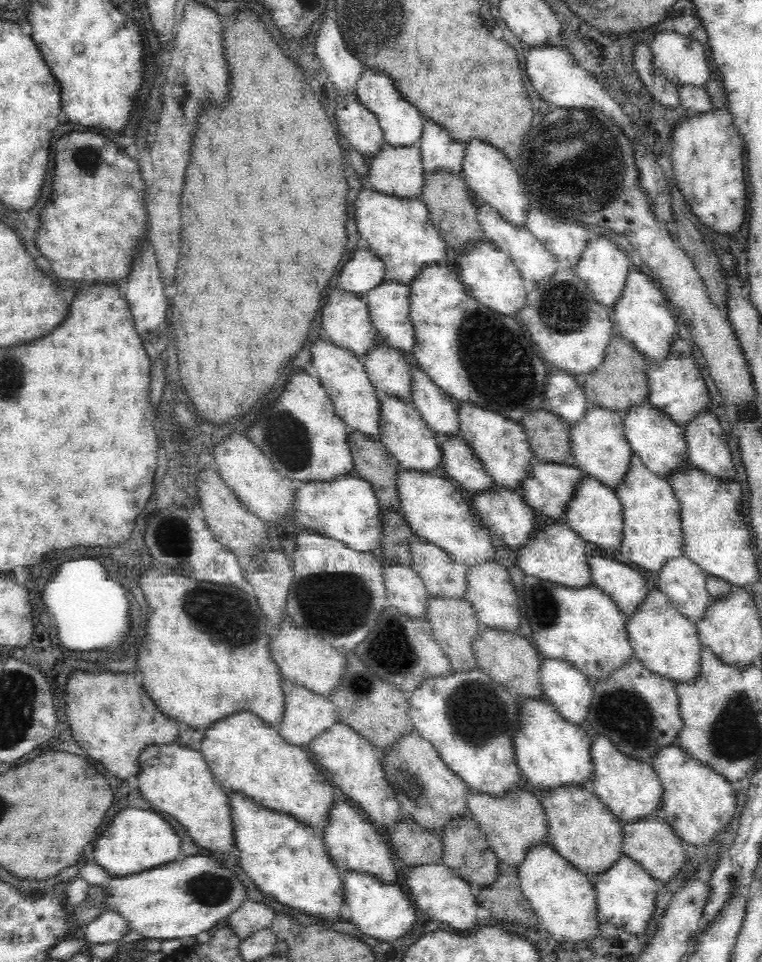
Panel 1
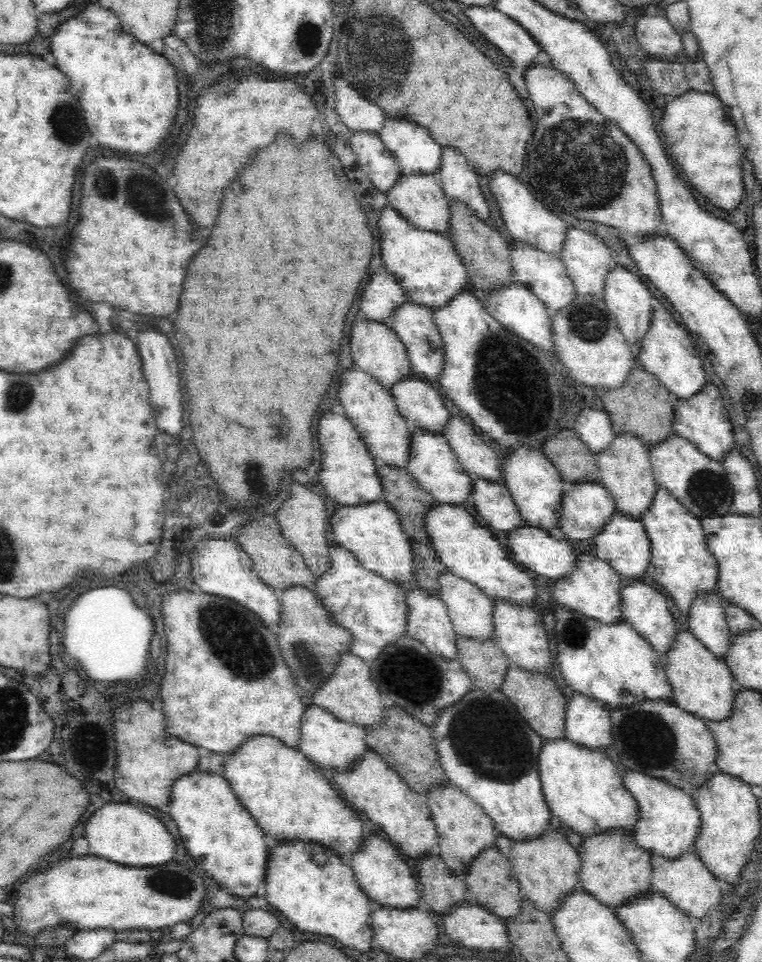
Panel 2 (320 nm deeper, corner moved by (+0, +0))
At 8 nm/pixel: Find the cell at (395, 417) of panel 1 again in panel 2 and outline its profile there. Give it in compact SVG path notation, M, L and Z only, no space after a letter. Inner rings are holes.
M416 428L410 433L410 456L406 470L423 490L441 504L463 505L471 492L471 477L468 477L458 463L448 440L442 434Z

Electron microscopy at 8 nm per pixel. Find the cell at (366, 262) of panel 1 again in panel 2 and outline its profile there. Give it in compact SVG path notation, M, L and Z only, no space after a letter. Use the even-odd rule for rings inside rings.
M374 272L360 292L360 308L368 319L386 324L390 313L406 301L403 288L392 273Z

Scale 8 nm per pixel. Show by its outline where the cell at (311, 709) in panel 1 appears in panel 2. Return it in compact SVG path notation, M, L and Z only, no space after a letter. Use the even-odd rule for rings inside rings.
M307 701L301 719L300 736L295 748L319 768L344 769L368 749L368 746L362 726L355 722L338 720L325 708Z

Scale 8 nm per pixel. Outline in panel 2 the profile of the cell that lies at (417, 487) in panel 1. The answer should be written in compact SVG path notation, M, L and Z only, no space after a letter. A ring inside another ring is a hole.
M436 501L436 504L432 504L430 508L425 510L423 523L426 534L431 540L432 548L440 557L442 565L447 571L462 579L469 580L472 584L480 587L490 598L498 597L500 599L510 599L516 601L516 603L538 605L528 571L511 561L503 540L496 539L492 532L480 526L474 520L474 516L463 505L441 504Z

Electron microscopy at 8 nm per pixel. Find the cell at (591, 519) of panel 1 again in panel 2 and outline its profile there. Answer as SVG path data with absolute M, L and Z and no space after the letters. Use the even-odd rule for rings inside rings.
M614 511L606 522L597 530L593 536L598 558L605 560L614 568L622 579L645 580L646 567L650 556L650 543L646 531L639 520L632 519L628 515Z

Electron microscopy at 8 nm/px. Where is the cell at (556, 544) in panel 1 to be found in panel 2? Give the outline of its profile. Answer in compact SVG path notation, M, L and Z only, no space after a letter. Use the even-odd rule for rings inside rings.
M589 554L582 555L578 560L575 559L569 576L558 578L556 582L550 582L548 588L550 588L552 598L556 598L569 609L574 609L602 623L613 623L622 619L618 594L622 580L622 577L605 560L598 558L595 554Z

